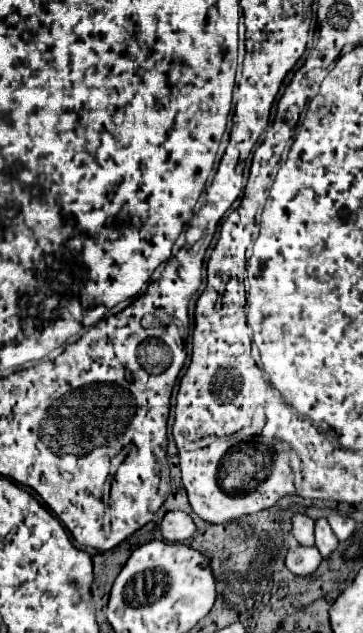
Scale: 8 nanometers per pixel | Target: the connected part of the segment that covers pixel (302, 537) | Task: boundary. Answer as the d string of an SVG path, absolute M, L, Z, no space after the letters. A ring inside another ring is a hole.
M292 515L292 535L300 545L314 545L314 519L308 515Z

